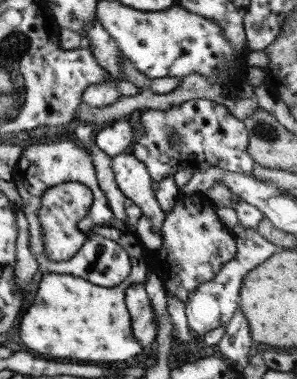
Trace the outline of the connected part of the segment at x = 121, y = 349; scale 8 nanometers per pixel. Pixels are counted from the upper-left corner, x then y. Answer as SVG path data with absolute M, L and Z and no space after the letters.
M92 226L90 233L104 236L124 248L129 256L130 270L120 284L112 288L90 284L78 276L64 273L43 274L30 304L22 310L17 336L29 351L70 358L78 362L120 362L137 357L142 348L131 336L131 322L124 305L124 291L130 283L142 283L148 275L144 261L146 248L136 234L129 229L119 230L112 226Z

